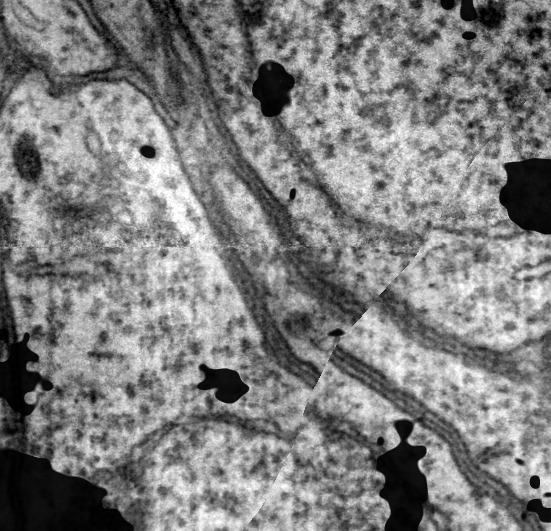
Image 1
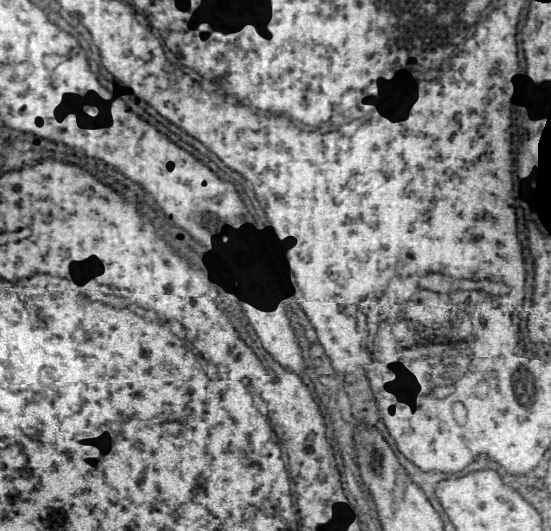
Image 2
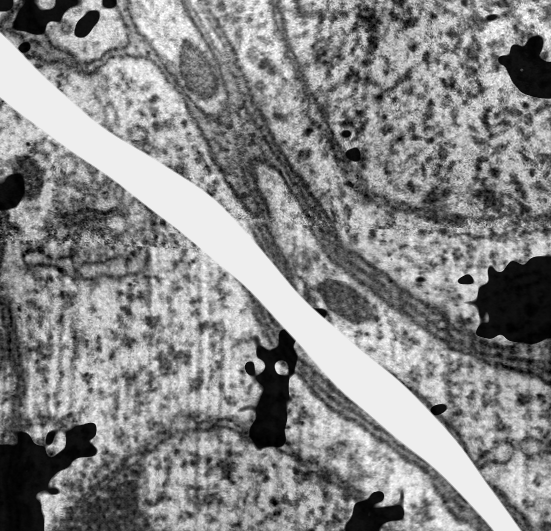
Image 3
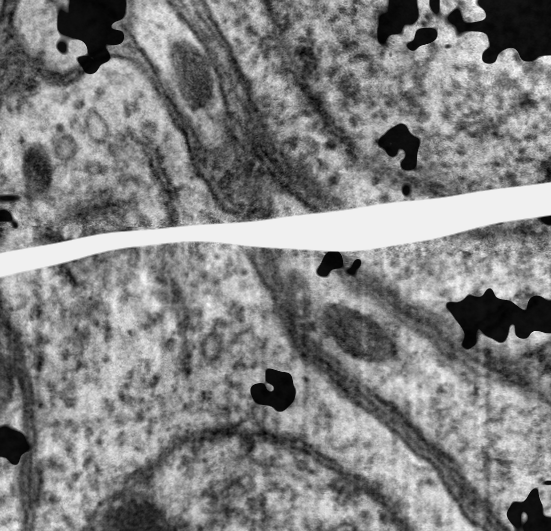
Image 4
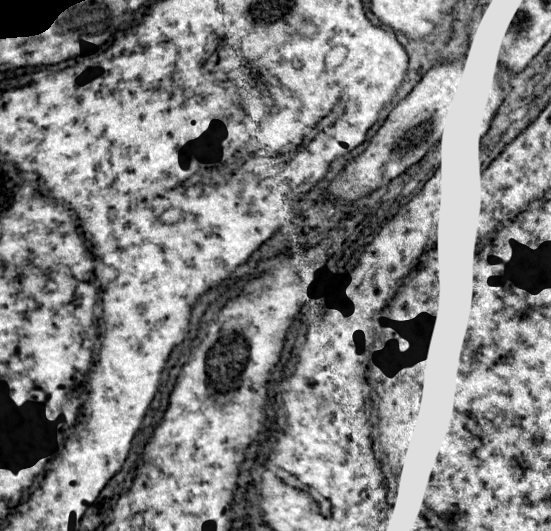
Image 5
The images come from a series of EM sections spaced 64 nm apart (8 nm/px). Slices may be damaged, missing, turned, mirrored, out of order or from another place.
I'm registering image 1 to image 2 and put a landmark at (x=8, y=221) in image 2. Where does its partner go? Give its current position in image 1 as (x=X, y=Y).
(x=539, y=285)

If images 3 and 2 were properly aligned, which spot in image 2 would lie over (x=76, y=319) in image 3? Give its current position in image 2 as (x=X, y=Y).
(x=456, y=228)

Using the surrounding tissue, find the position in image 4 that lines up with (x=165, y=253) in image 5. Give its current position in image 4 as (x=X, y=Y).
(x=246, y=363)

